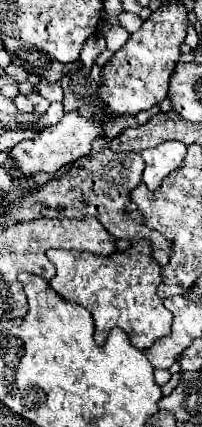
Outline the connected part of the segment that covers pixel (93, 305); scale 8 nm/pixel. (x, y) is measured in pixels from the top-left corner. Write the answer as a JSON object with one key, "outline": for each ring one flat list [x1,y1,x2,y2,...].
{"outline":[[140,240,128,250,118,250,110,256,96,256,76,250,48,250,46,256,56,266,56,276,50,280,50,286,60,296,84,306,92,314,96,326,94,340,100,346,114,326,128,332,130,342,138,350,144,350,152,346,154,340,170,334,172,312,168,312,156,296,162,282,162,268,154,260,152,244,148,240]]}

